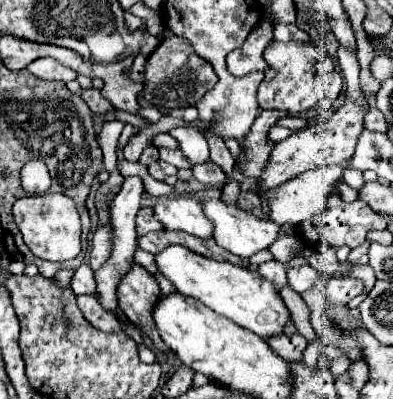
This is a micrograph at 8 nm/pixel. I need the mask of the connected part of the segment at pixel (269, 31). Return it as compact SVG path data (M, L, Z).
M259 21L249 33L247 41L241 45L241 49L235 49L227 57L227 69L233 77L243 77L253 71L265 73L269 65L263 61L263 49L273 41L273 25L269 21Z

